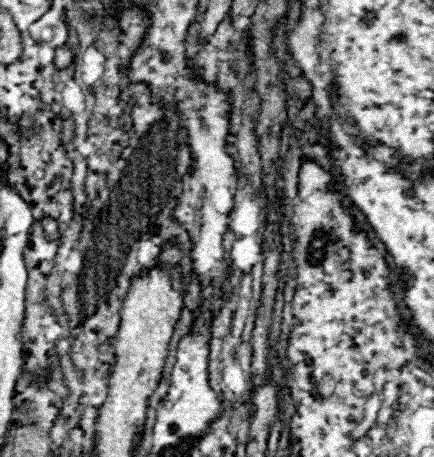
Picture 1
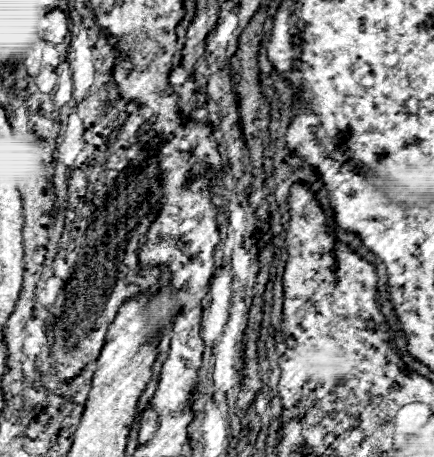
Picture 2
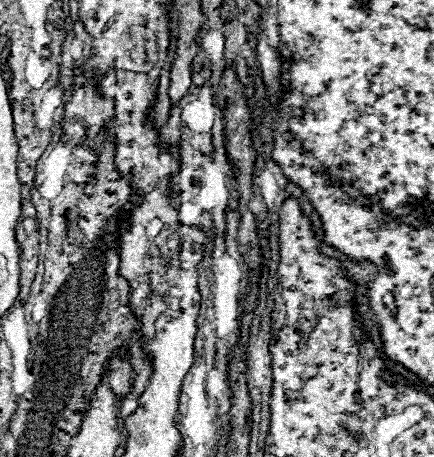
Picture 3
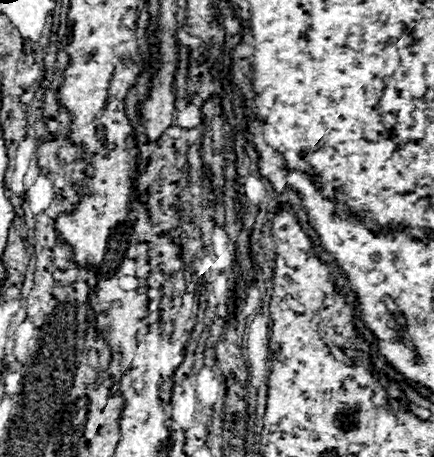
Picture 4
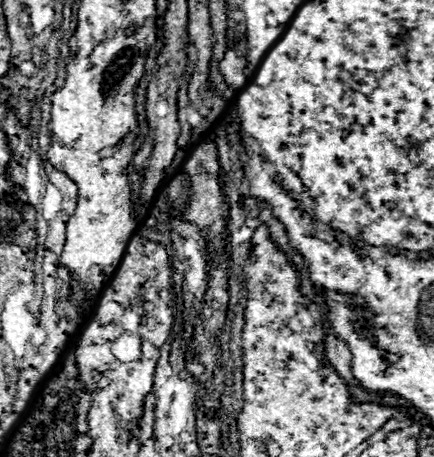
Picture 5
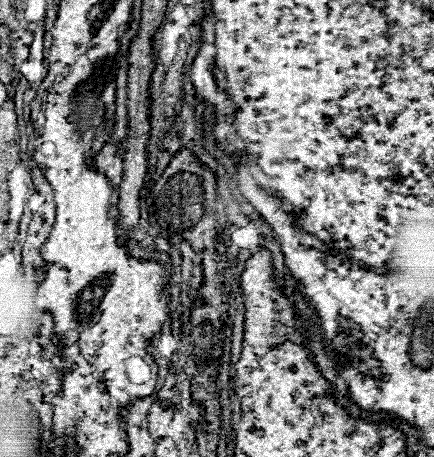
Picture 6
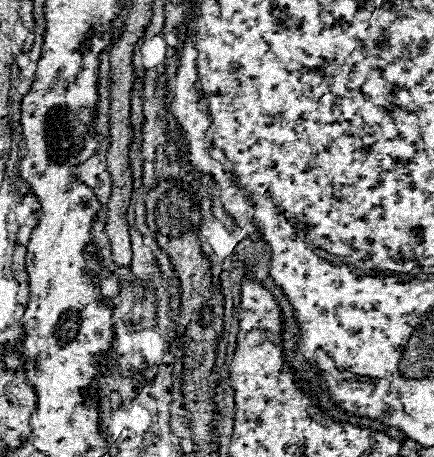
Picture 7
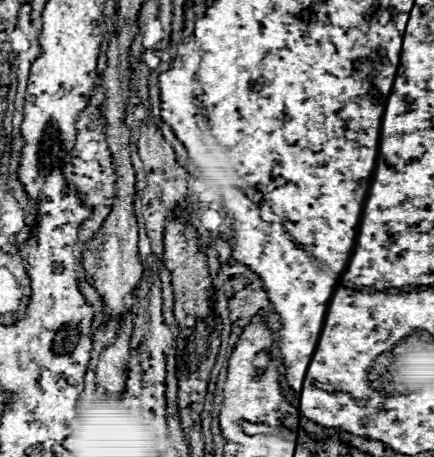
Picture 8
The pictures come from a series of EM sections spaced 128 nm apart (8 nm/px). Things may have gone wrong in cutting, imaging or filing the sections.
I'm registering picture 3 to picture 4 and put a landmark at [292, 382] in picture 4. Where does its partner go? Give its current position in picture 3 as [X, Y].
[287, 389]

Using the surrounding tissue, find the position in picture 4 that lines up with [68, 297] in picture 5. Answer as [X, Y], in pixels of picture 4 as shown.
[50, 294]

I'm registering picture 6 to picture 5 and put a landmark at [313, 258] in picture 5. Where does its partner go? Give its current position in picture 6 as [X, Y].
[323, 265]

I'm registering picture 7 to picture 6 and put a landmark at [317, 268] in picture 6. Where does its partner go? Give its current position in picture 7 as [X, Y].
[321, 261]

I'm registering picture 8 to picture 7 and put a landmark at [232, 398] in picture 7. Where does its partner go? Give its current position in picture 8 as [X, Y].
[236, 406]

